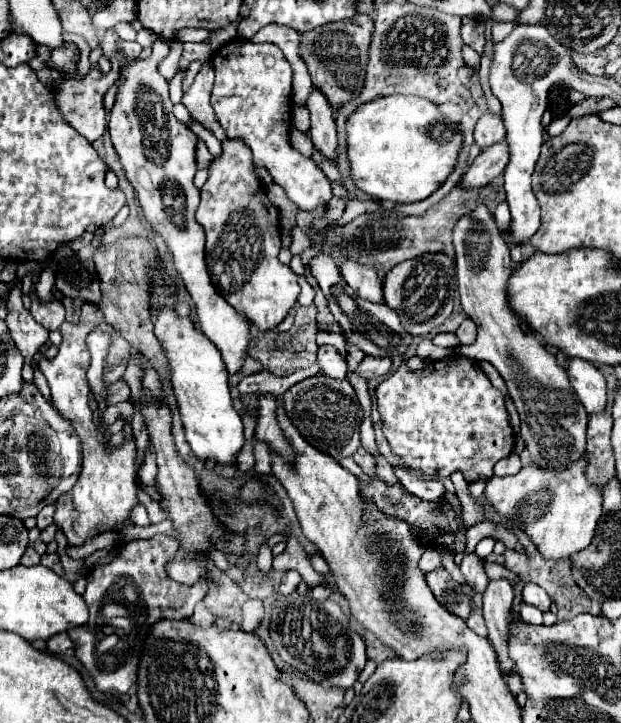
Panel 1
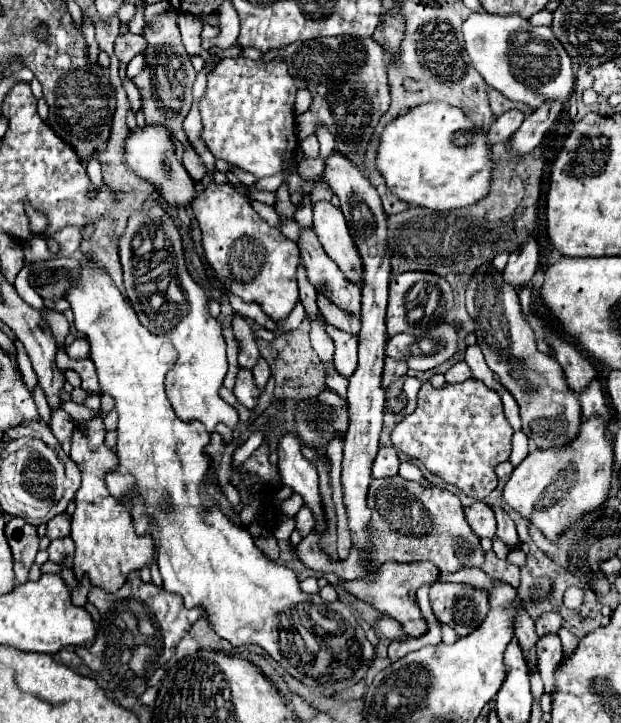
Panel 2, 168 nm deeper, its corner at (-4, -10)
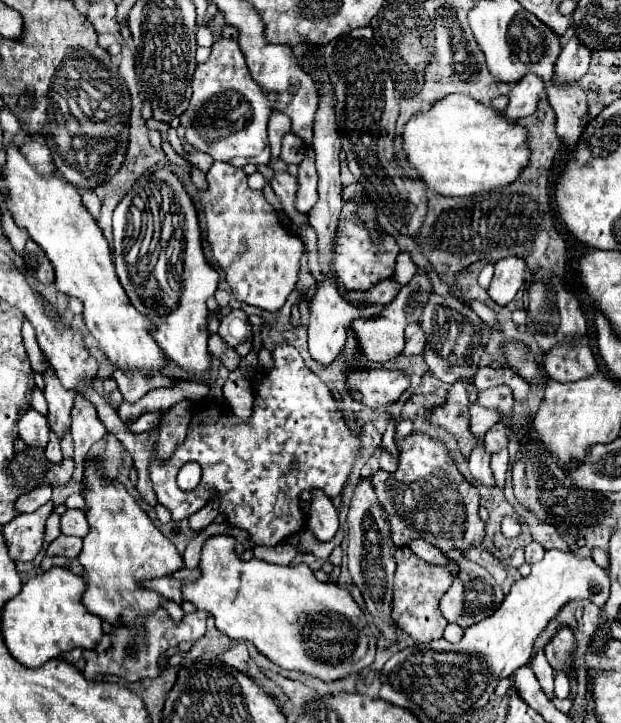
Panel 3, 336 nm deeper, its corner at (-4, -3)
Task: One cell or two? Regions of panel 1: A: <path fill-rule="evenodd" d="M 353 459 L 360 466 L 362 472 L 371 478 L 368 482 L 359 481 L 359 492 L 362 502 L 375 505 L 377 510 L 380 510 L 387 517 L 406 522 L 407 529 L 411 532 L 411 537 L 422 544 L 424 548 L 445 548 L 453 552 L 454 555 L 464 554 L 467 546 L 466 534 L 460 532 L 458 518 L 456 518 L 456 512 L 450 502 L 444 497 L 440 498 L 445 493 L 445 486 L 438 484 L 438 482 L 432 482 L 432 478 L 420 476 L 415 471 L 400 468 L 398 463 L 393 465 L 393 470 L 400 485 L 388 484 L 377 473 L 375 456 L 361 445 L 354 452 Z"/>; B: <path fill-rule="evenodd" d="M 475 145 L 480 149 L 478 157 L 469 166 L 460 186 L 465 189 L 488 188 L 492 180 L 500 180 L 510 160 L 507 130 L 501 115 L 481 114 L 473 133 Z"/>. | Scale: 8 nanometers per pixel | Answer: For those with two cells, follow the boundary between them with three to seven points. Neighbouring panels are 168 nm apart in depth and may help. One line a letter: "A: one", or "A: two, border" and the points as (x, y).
A: two, border (400, 485), (423, 499), (434, 500), (439, 498)
B: two, border (506, 137), (493, 143), (480, 150)

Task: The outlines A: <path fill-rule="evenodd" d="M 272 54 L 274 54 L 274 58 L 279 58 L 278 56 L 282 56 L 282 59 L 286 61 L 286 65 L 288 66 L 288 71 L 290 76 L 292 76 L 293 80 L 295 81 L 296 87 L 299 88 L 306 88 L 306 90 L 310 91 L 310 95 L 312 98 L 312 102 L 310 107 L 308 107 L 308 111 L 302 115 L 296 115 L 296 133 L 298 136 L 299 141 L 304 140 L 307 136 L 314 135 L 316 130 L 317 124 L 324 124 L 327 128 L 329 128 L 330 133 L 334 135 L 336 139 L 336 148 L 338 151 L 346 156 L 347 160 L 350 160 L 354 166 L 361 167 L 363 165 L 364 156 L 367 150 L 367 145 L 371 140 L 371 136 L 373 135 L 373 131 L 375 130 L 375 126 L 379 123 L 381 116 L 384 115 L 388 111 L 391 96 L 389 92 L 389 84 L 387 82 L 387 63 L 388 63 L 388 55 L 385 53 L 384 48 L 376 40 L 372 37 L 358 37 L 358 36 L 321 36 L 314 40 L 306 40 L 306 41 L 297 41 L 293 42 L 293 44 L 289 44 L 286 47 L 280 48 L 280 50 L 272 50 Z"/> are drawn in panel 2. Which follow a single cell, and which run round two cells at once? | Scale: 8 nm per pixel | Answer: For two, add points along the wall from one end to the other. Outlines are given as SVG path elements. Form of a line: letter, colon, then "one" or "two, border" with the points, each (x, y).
A: one

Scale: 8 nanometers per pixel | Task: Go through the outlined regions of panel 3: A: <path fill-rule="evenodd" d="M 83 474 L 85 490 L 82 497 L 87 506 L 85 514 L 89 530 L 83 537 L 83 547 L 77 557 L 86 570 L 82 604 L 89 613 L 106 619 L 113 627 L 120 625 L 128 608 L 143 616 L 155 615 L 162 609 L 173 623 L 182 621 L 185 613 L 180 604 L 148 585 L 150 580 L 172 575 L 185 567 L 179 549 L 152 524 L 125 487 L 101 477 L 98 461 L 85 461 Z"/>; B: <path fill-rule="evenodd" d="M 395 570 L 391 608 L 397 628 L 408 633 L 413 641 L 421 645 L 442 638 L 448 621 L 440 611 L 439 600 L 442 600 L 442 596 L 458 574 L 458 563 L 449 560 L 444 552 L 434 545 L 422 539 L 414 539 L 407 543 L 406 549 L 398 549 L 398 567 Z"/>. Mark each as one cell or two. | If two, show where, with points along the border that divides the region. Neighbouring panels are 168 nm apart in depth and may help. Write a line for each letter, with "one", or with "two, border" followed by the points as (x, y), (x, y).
A: one
B: two, border (407, 548), (430, 562), (443, 563), (449, 561)

